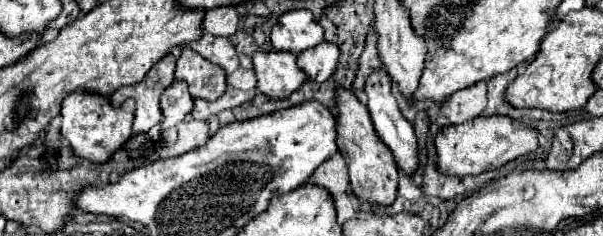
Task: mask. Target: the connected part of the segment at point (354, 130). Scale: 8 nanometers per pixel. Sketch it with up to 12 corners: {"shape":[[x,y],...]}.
{"shape":[[337,89],[337,147],[353,193],[391,205],[393,153],[369,111]]}

